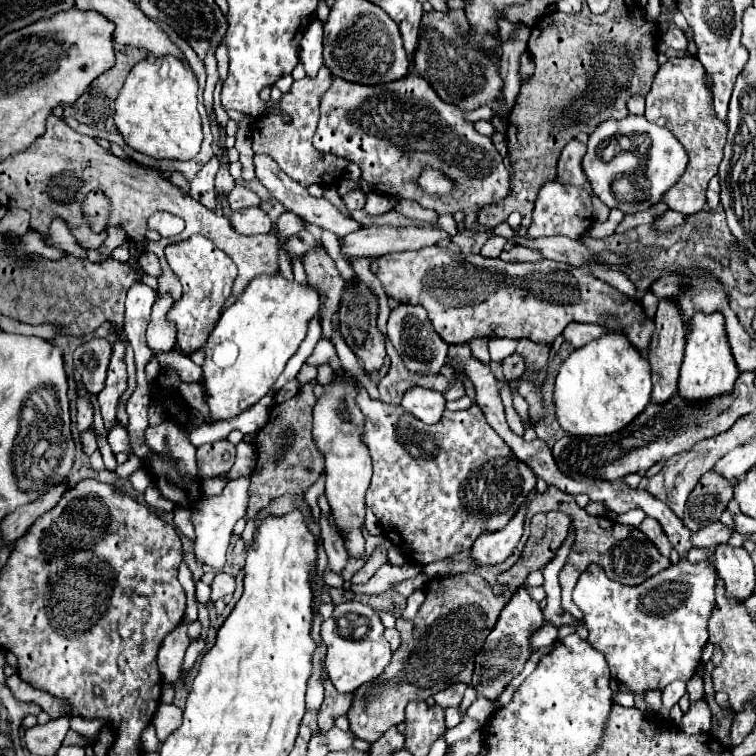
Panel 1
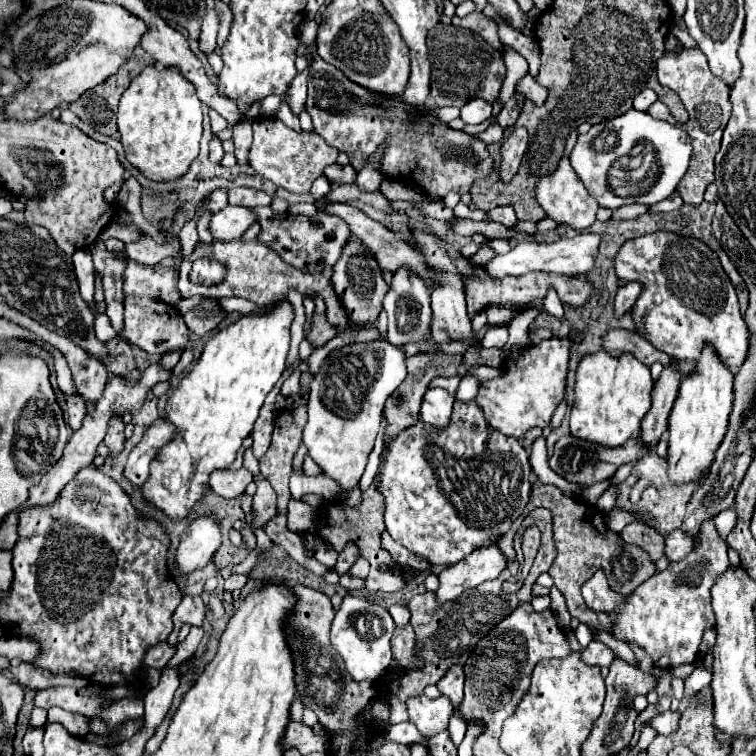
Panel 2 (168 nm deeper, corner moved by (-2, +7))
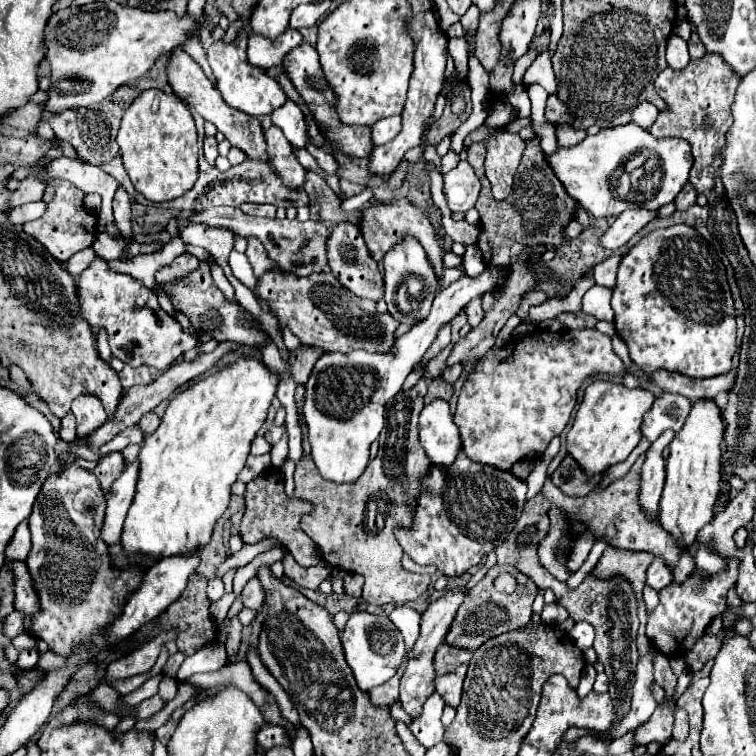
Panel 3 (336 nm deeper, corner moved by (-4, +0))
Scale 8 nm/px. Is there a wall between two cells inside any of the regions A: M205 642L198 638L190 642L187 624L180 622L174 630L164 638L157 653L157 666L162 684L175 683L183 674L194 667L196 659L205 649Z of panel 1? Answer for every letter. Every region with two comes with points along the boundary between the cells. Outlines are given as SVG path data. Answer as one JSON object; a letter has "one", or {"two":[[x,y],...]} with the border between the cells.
{"A":{"two":[[190,642],[181,662],[182,674]]}}

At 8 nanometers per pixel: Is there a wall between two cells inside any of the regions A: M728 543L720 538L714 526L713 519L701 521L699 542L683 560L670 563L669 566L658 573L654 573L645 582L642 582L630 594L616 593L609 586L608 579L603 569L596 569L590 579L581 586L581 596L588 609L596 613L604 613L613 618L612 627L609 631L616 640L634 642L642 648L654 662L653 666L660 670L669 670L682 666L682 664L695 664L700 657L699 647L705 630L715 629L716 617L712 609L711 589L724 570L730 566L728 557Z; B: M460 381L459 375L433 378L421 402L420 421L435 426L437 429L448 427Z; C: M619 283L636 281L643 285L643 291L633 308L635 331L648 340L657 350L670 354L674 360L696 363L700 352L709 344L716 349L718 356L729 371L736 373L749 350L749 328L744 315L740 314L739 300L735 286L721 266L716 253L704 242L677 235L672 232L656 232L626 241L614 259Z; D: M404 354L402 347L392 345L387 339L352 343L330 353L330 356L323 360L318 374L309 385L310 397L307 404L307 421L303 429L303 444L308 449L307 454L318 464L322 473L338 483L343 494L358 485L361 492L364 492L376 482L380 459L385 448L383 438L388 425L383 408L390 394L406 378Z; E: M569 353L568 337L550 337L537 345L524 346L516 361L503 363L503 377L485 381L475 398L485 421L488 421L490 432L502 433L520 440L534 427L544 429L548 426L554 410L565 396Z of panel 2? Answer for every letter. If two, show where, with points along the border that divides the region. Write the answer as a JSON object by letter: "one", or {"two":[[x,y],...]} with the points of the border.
{"A":"one","B":{"two":[[429,387],[443,387],[454,396]]},"C":"one","D":{"two":[[382,414],[372,449],[367,455],[367,461],[358,482],[359,484]]},"E":"one"}

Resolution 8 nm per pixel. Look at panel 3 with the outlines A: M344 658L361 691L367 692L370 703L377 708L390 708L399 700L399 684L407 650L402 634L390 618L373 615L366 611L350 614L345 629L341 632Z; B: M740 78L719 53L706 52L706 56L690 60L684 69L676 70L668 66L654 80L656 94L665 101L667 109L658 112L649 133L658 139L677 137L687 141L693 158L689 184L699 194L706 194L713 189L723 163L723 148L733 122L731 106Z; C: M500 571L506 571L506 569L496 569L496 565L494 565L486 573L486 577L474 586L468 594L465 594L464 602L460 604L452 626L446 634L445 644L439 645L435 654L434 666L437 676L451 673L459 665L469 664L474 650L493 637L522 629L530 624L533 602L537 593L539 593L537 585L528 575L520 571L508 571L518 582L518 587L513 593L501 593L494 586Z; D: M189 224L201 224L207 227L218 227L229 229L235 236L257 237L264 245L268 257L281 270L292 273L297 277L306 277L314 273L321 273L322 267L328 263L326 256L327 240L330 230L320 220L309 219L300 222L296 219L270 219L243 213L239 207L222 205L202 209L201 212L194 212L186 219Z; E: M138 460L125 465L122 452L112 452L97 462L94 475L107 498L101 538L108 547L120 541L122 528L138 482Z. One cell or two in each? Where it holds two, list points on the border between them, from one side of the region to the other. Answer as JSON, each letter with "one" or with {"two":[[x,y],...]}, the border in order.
{"A":{"two":[[401,670],[399,669],[382,684],[373,686],[366,691]]},"B":"one","C":{"two":[[445,644],[468,648],[472,652]]},"D":"one","E":{"two":[[126,465],[111,484],[107,497]]}}

